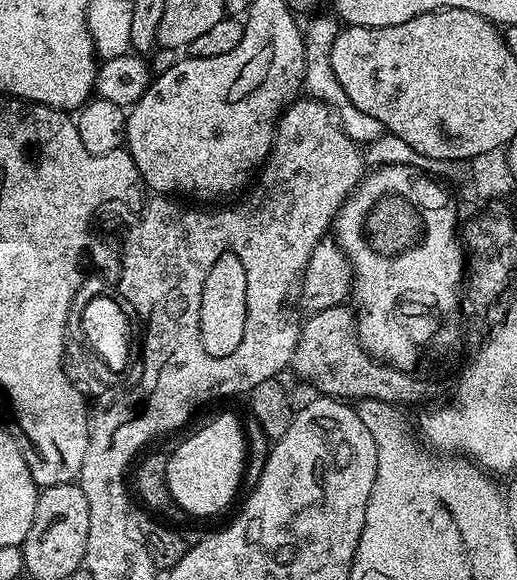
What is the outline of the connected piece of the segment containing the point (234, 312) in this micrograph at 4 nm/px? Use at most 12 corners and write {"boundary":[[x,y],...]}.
{"boundary":[[223,253],[208,271],[199,308],[210,356],[239,348],[247,278]]}

